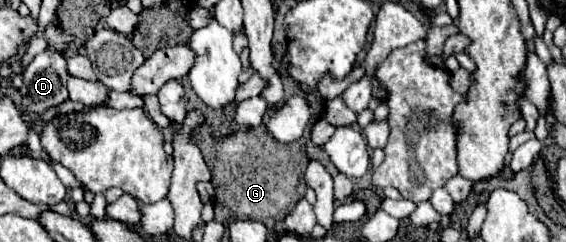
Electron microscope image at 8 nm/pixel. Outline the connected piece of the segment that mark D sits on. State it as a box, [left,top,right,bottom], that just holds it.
[21,49,67,115]

